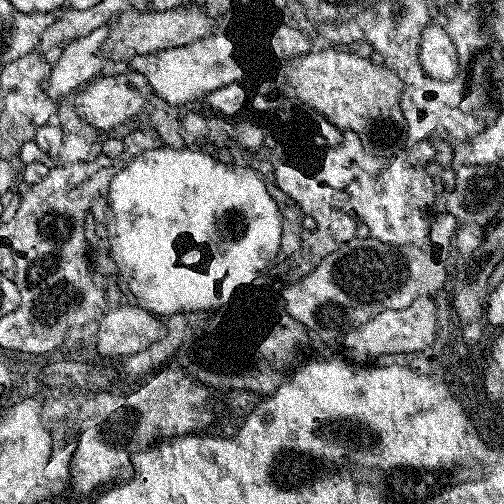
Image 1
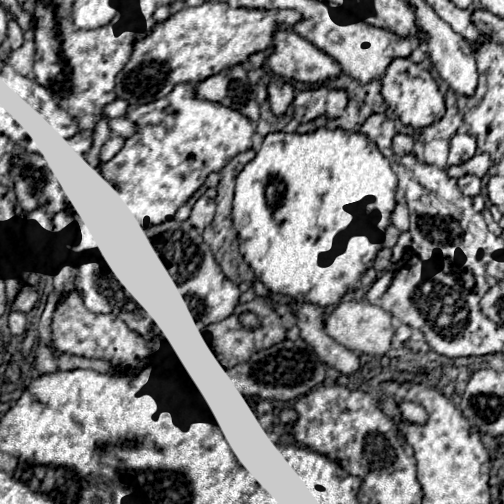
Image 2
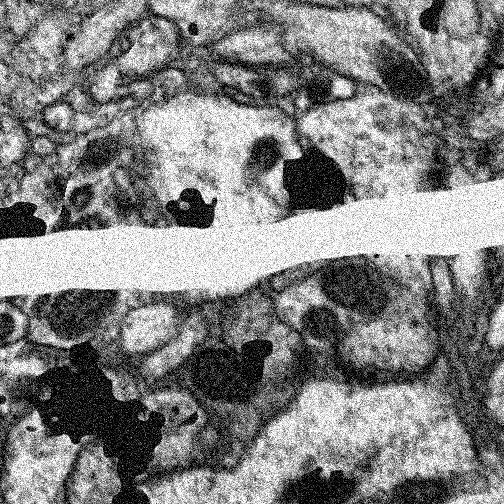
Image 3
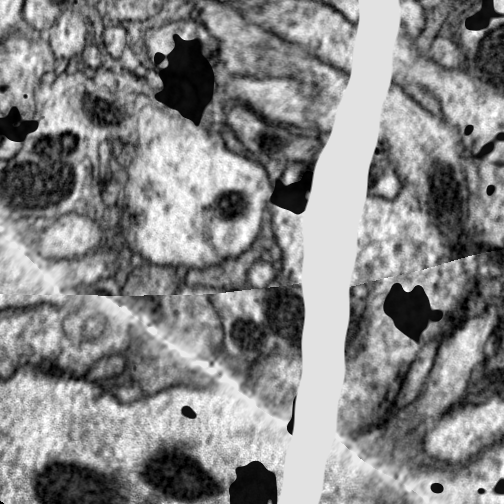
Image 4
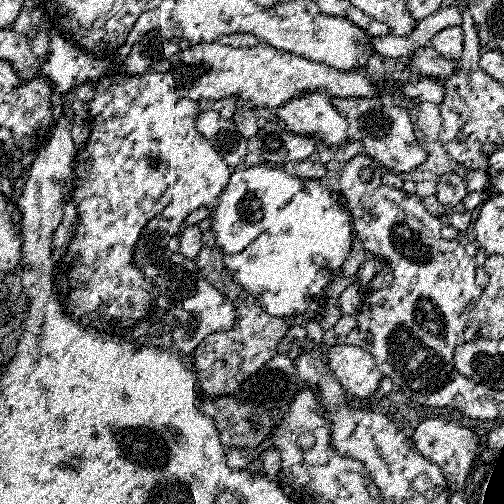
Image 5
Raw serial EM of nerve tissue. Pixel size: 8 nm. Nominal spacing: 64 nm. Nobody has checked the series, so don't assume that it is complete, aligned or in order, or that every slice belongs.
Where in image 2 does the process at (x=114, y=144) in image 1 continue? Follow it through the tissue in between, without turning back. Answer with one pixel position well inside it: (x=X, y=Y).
(x=401, y=146)

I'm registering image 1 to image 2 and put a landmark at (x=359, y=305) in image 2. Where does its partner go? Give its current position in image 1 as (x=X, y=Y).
(x=130, y=310)

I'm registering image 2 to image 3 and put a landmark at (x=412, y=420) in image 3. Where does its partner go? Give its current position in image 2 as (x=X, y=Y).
(x=65, y=405)

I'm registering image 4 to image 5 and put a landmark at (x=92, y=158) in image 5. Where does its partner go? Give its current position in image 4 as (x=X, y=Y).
(x=448, y=312)

